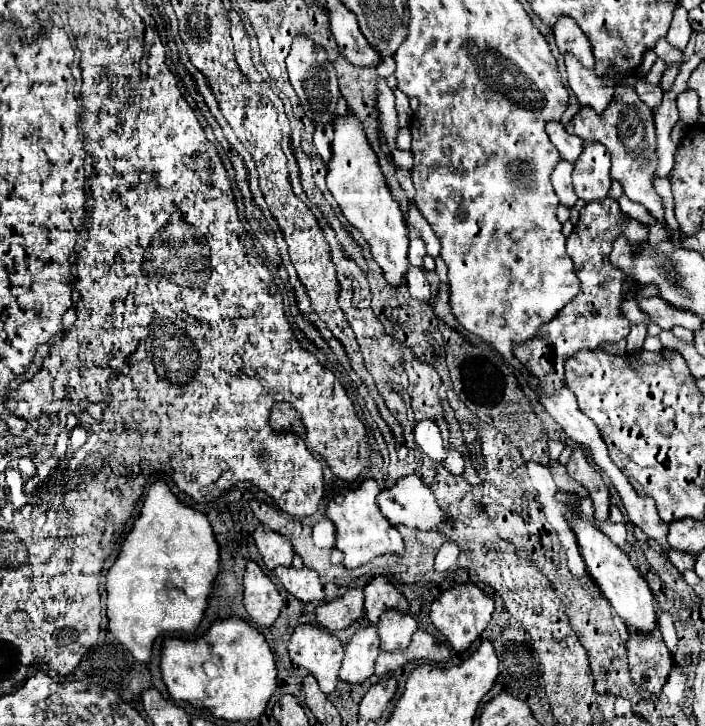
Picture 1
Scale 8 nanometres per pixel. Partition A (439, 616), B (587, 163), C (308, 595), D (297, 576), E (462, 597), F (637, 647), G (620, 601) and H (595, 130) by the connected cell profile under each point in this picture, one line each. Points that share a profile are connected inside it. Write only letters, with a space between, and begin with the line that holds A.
A E
B
C D
F
G
H

